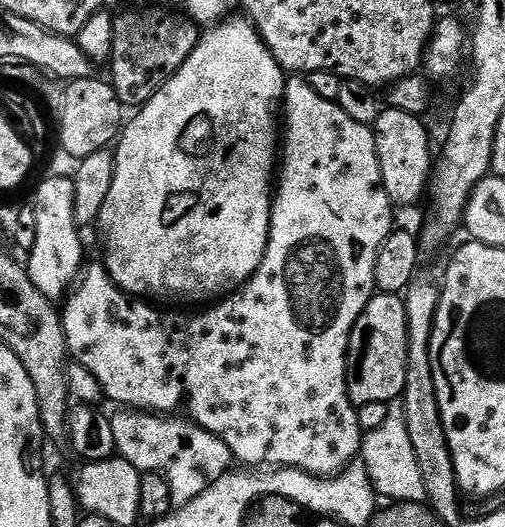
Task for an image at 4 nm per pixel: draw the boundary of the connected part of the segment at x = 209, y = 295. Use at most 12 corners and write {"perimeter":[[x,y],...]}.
{"perimeter":[[230,16],[136,110],[99,230],[134,298],[265,258],[287,73]]}

